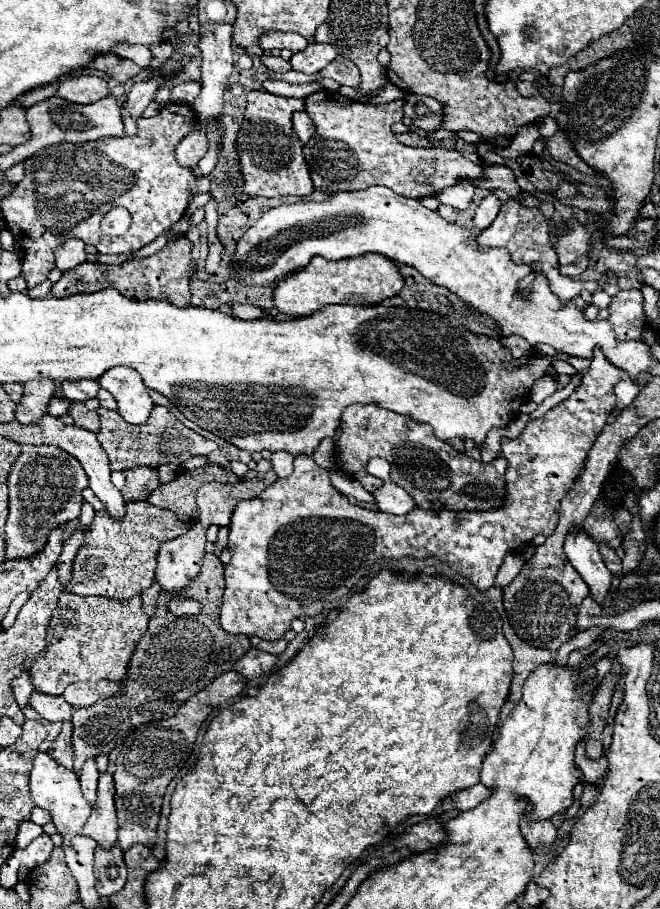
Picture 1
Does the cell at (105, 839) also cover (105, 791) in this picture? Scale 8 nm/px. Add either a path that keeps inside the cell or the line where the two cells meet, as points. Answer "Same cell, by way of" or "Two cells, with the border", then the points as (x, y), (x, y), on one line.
Same cell, by way of (105, 816)

